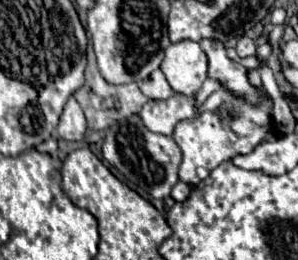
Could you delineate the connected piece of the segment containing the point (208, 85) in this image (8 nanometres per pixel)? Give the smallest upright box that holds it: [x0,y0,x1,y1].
[196,78,222,105]

